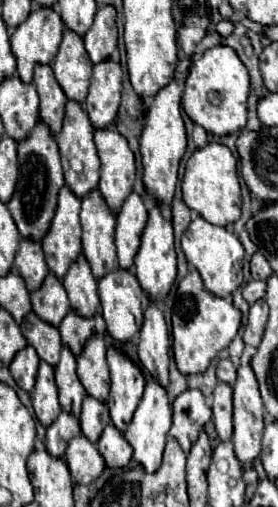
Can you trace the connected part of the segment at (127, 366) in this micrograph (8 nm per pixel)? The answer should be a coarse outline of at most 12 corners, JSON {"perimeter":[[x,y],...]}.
{"perimeter":[[117,348],[107,350],[107,408],[125,430],[143,396],[143,372]]}

